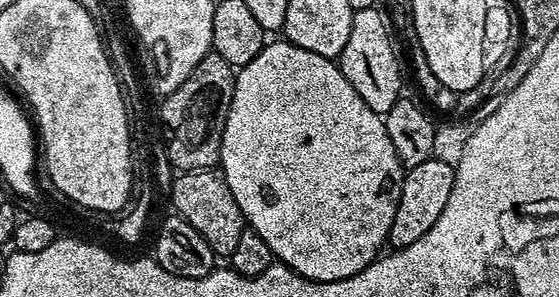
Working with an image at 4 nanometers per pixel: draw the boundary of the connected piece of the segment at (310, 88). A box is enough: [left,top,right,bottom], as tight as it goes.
[220,39,406,281]

